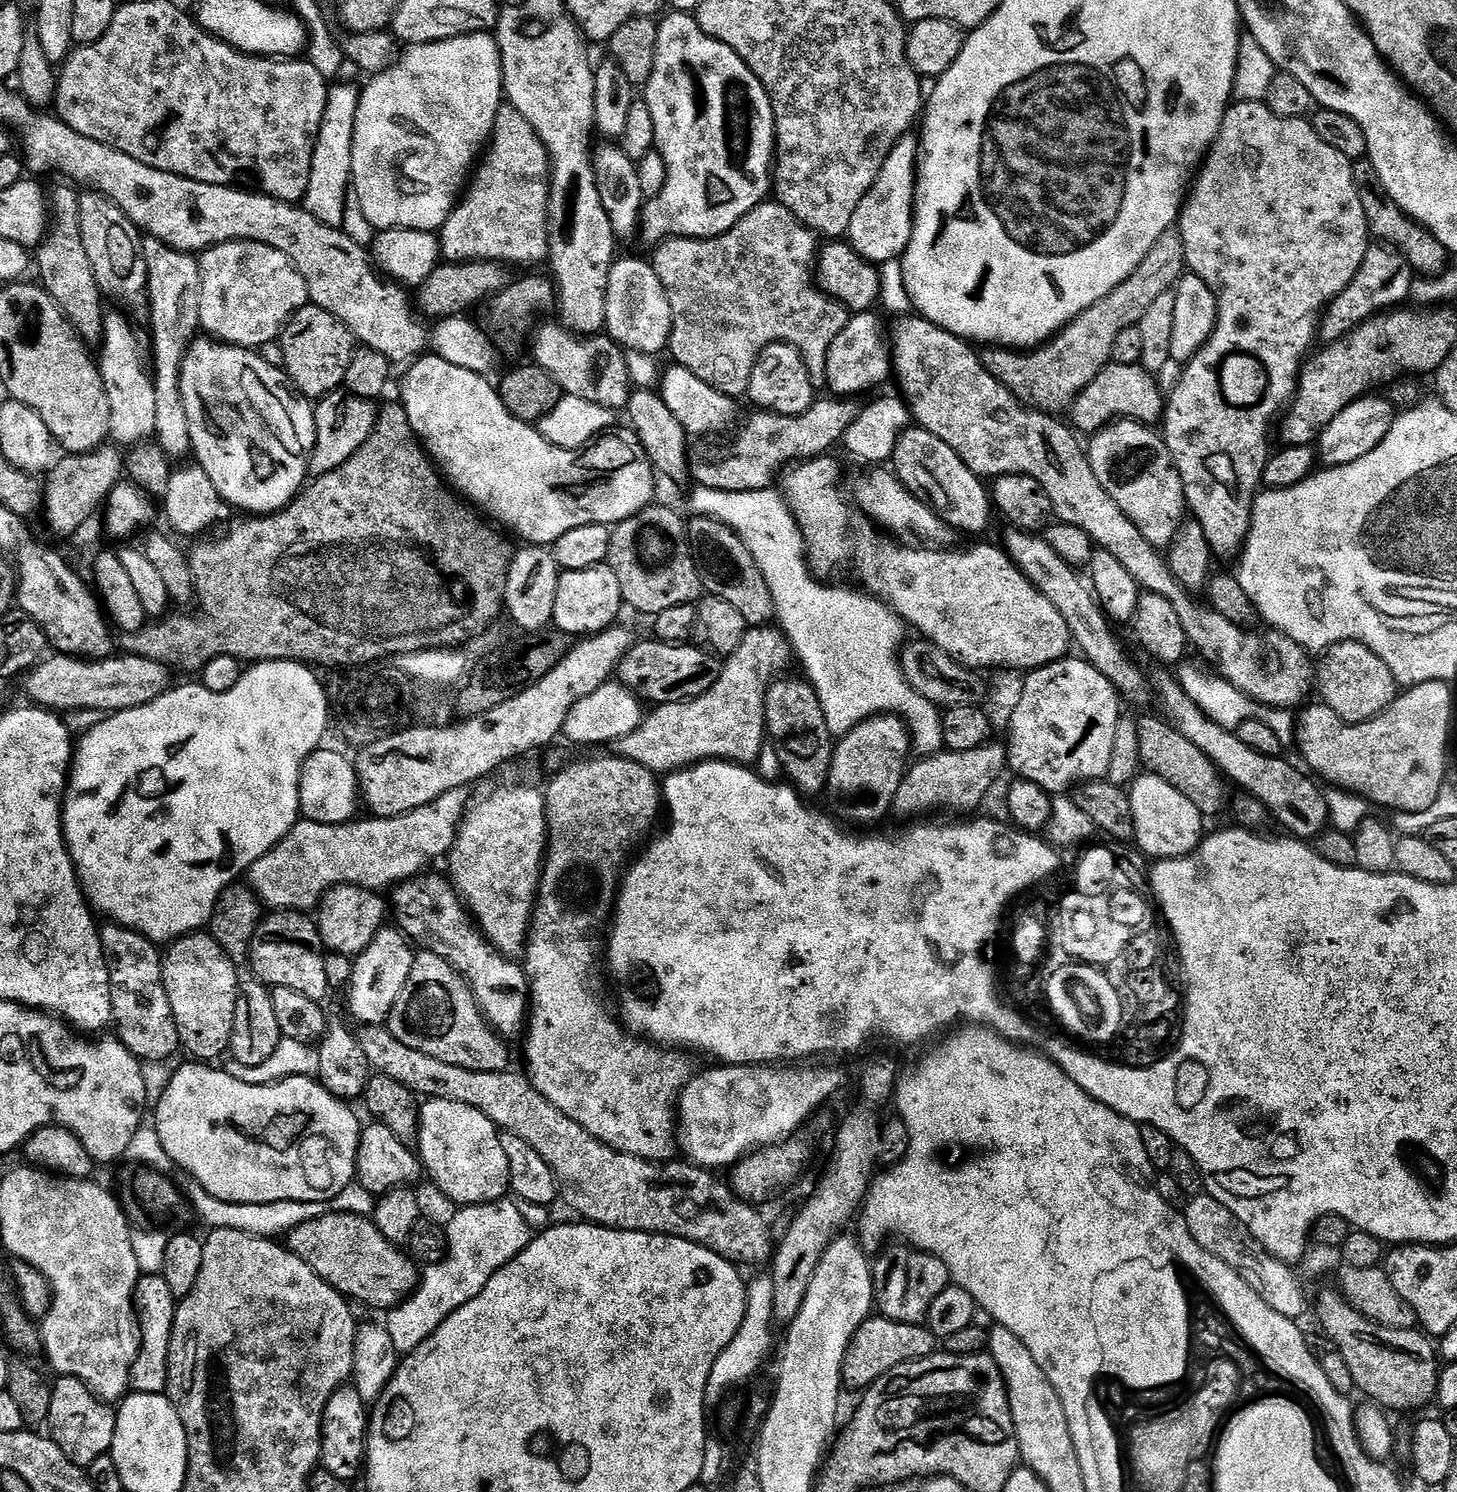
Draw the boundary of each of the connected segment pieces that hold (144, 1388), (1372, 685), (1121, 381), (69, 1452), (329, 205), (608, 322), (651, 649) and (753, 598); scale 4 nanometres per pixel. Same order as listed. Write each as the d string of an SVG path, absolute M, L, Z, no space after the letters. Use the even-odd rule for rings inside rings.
M141 1275L132 1295L136 1306L136 1320L140 1324L140 1349L134 1366L130 1366L129 1389L138 1394L164 1394L168 1390L168 1359L170 1358L170 1338L174 1330L174 1318L178 1297L170 1294L166 1278L161 1275Z
M1343 640L1341 644L1336 644L1323 653L1321 660L1324 661L1321 664L1319 661L1318 664L1319 699L1330 710L1334 710L1334 714L1338 714L1338 718L1342 718L1345 724L1364 724L1367 720L1383 714L1395 702L1398 685L1390 666L1386 666L1386 662L1378 658L1378 654L1374 654L1367 646L1359 644L1357 640Z
M1107 364L1094 378L1084 393L1072 403L1070 409L1070 424L1077 433L1095 434L1114 420L1136 420L1140 424L1155 425L1164 415L1166 396L1156 385L1157 377L1147 372L1140 364L1122 366L1121 364Z
M60 1376L57 1381L57 1384L51 1385L52 1397L47 1431L62 1450L62 1454L66 1454L66 1458L70 1458L74 1466L87 1470L90 1462L111 1453L117 1409L109 1401L95 1396L78 1378Z
M338 82L329 87L326 112L311 158L310 183L302 206L316 220L331 228L341 229L353 170L353 138L360 105L359 87L355 83ZM337 84L337 85L336 85ZM357 87L357 88L356 88Z
M617 259L610 270L606 286L606 318L604 328L621 349L644 352L659 357L668 347L672 333L672 311L666 290L653 270L651 263L644 260Z
M649 638L633 643L629 652L620 660L616 667L615 679L628 688L633 695L649 705L681 704L683 700L696 700L714 682L718 682L722 667L721 657L711 653L703 646L695 643L666 644L661 640Z
M693 515L691 519L687 521L688 541L696 555L696 565L705 593L722 598L722 602L730 602L730 606L734 606L734 610L738 610L738 614L742 614L742 618L746 618L750 626L764 624L768 619L771 621L776 607L772 601L770 586L766 586L762 570L758 570L754 554L746 550L746 542L742 542L742 538L732 528L709 516Z

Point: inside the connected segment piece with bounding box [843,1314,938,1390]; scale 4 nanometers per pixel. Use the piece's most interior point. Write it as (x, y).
(880, 1344)

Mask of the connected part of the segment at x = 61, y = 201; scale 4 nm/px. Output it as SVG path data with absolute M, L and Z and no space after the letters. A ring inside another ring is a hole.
M56 188L50 192L50 227L46 239L35 249L34 264L37 269L40 267L39 283L48 291L50 298L58 302L77 334L85 342L96 342L104 335L106 300L94 278L94 266L90 266L86 246L82 246L81 193L72 188Z

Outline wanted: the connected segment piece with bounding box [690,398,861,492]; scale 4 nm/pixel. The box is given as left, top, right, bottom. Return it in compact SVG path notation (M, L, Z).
M852 398L827 399L813 400L810 410L797 416L783 416L777 412L763 410L753 411L753 416L745 422L744 429L736 440L736 464L740 468L732 468L732 460L728 456L722 457L720 468L716 468L715 458L704 456L701 460L691 461L691 479L696 479L695 483L699 487L710 490L757 492L763 488L772 488L775 480L777 483L778 477L789 466L813 460L815 456L829 455L833 451L832 447L843 441L846 430L854 426L854 418L858 418L861 405Z

